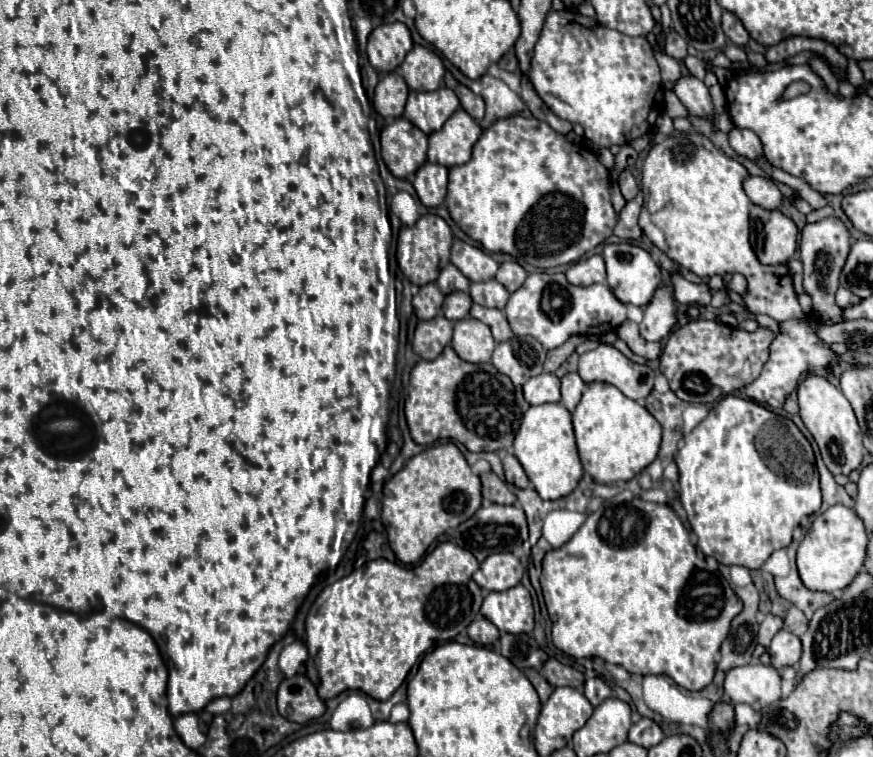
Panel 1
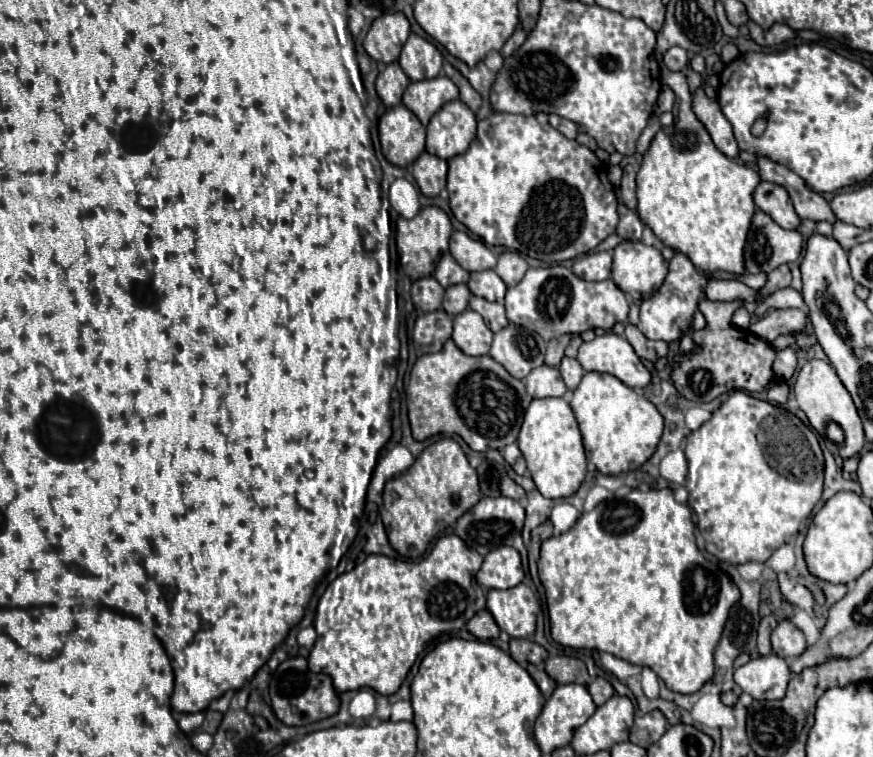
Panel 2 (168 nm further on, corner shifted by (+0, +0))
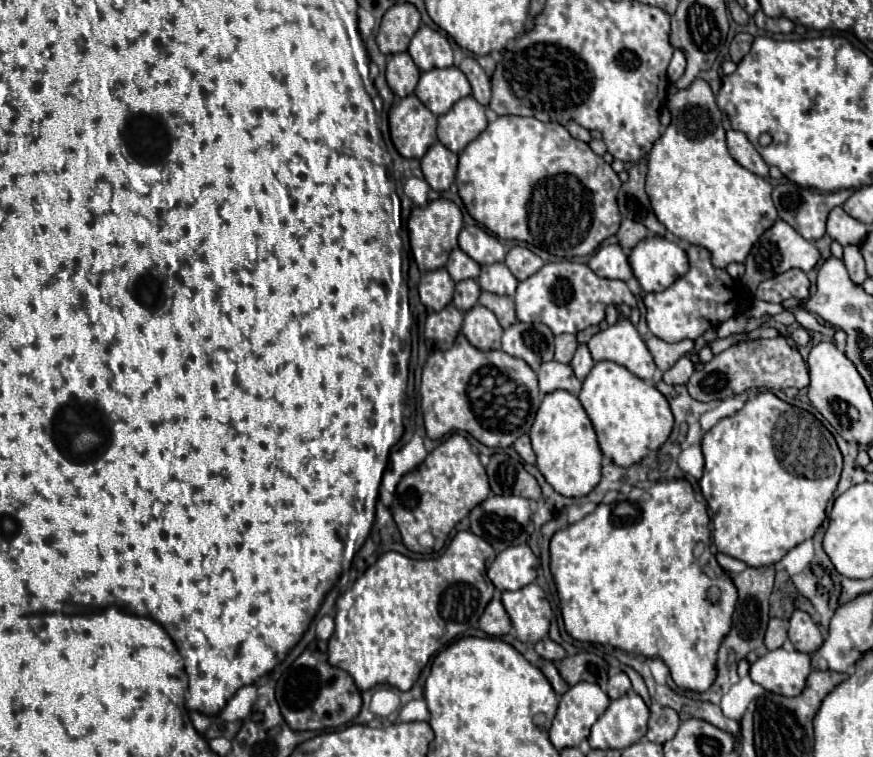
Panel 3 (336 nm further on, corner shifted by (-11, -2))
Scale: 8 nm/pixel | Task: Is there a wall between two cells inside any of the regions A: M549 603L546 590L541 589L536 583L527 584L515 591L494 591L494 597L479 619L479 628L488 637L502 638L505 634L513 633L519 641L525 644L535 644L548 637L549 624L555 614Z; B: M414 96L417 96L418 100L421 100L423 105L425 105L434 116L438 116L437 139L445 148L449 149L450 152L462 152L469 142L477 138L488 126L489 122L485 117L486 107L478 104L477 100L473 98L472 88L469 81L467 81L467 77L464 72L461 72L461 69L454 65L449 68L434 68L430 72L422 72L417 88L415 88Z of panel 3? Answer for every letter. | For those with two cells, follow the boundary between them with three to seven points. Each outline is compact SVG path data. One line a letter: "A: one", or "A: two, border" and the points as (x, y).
A: two, border (501, 592), (499, 599), (508, 615), (513, 632)
B: two, border (471, 95), (461, 97), (438, 117)

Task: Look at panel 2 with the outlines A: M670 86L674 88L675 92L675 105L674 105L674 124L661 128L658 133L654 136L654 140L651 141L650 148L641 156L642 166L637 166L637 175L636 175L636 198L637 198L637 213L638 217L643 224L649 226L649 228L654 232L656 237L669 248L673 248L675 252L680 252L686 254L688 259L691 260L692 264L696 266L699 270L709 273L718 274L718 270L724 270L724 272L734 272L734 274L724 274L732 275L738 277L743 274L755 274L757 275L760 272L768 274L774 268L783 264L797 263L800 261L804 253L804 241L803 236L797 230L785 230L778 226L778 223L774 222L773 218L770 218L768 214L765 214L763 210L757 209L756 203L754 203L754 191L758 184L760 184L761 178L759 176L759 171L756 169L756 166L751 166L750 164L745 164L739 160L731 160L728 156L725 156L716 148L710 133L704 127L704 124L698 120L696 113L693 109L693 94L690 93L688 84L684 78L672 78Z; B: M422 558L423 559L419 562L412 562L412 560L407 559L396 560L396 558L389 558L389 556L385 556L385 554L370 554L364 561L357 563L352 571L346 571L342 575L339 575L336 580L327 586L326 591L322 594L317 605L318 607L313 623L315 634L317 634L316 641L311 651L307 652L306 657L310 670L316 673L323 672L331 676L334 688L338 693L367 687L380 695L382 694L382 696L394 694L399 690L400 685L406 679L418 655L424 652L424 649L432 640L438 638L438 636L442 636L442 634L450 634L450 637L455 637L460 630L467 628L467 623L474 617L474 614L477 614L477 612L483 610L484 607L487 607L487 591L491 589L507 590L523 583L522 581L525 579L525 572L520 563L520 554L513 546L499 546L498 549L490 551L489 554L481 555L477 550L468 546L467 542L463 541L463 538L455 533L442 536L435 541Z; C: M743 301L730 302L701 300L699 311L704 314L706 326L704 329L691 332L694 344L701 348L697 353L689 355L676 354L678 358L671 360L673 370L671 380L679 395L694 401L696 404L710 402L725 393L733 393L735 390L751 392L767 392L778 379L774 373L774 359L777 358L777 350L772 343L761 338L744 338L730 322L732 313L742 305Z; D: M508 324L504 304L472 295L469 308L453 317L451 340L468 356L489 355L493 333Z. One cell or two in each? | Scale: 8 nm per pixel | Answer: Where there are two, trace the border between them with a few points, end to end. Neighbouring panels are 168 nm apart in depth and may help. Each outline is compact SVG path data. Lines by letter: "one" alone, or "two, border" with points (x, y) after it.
A: two, border (757, 209), (751, 218), (742, 250), (745, 272)
B: two, border (483, 555), (481, 565), (475, 573), (474, 579), (486, 591)
C: one
D: two, border (469, 307), (482, 318), (493, 332)

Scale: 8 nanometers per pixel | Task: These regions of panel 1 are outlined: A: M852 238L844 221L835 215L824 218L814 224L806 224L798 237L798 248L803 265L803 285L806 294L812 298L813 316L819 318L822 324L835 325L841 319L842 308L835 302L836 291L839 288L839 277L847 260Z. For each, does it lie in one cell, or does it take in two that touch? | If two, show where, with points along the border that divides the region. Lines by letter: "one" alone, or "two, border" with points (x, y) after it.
A: one

